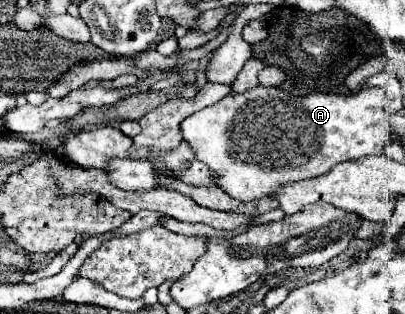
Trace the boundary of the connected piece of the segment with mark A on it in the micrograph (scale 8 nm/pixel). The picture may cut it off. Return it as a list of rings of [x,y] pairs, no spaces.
[[[257,85],[245,93],[231,93],[215,105],[189,115],[181,123],[181,135],[195,157],[209,167],[219,189],[237,201],[259,201],[273,197],[281,185],[319,177],[337,163],[381,155],[385,143],[389,143],[389,115],[383,109],[383,97],[385,89],[381,87],[367,87],[351,95],[309,93],[295,97],[279,87]]]

